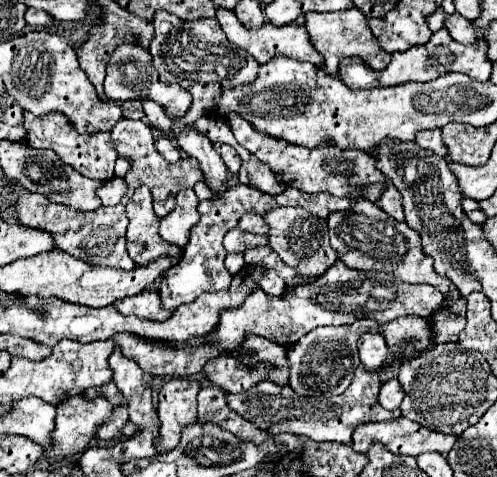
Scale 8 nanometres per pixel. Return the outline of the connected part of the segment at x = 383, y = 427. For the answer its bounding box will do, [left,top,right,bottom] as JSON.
[352,416,458,456]

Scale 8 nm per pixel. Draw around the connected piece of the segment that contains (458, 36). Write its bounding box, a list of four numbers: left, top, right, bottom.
[444,14,478,44]

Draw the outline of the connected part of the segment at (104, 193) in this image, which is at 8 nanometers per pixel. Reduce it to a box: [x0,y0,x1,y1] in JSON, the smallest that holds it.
[98,178,128,206]

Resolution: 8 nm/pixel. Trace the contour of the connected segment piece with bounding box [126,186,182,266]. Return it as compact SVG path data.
M146 186L136 188L126 204L126 216L130 220L126 232L128 254L138 266L156 262L156 258L172 258L172 262L180 260L182 250L178 246L170 246L158 236L160 218L152 208L152 194Z

